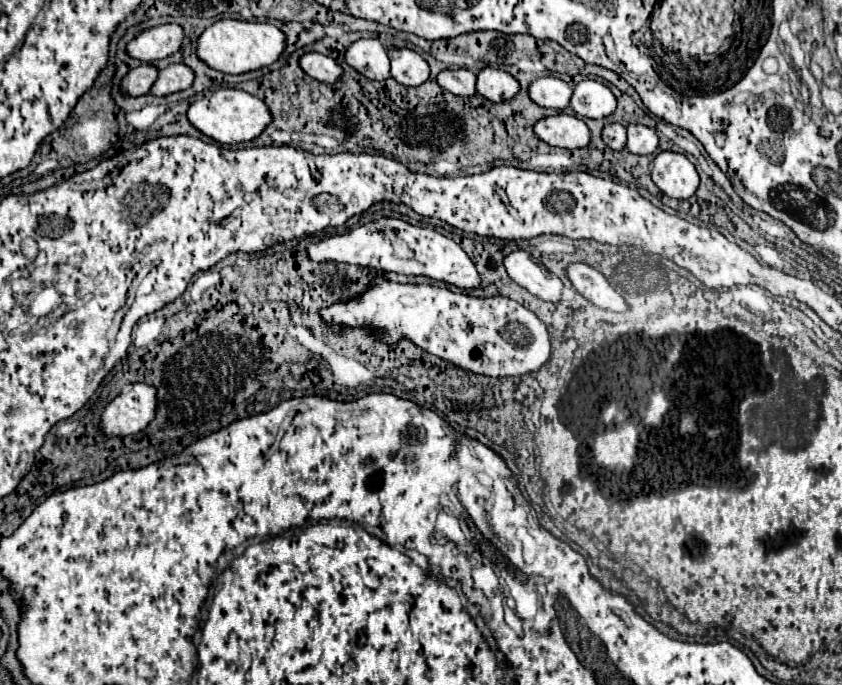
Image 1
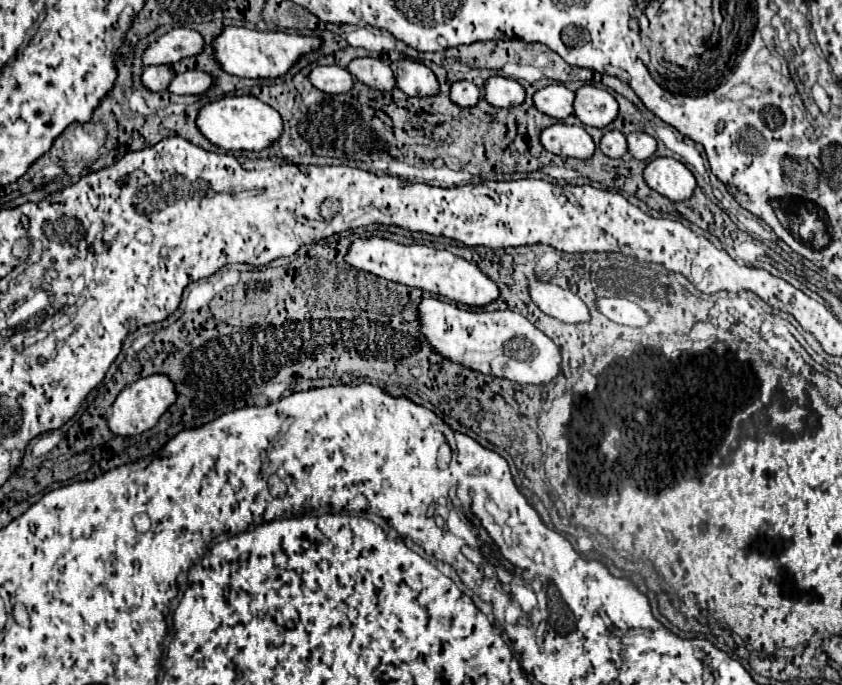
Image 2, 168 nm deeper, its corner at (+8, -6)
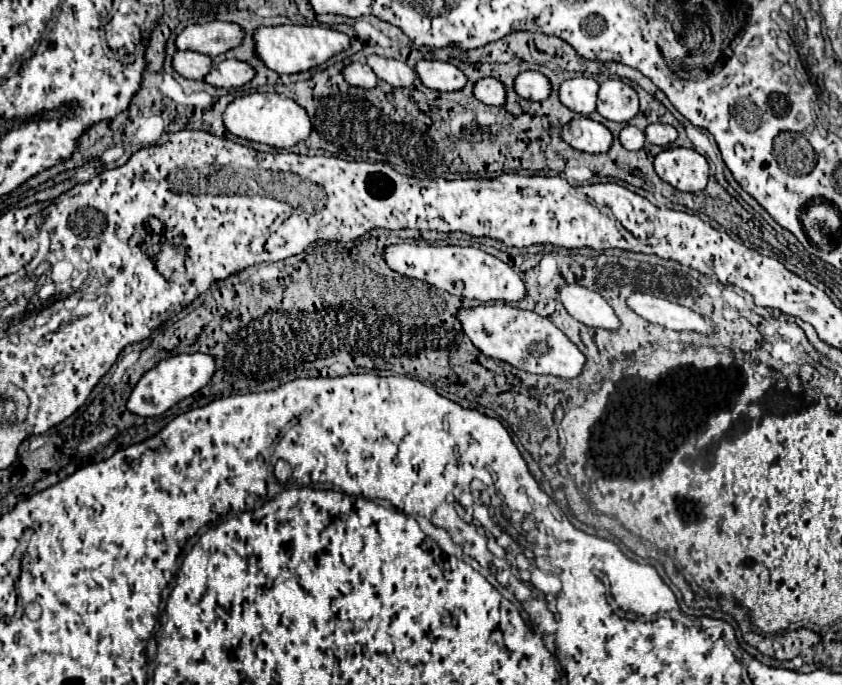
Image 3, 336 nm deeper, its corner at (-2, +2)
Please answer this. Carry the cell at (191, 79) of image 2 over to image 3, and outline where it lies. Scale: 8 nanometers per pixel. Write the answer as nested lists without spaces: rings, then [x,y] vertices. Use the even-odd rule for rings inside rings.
[[[227,59],[209,71],[205,81],[215,87],[231,89],[231,87],[243,87],[253,77],[255,77],[255,69],[251,69],[251,65],[237,59]]]

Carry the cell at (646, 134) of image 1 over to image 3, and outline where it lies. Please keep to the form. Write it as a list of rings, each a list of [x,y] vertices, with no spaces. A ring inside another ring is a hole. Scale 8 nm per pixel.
[[[653,123],[653,125],[649,125],[645,129],[645,135],[647,135],[647,141],[649,143],[661,145],[661,147],[673,143],[679,137],[677,129],[673,125],[665,125],[665,123]]]

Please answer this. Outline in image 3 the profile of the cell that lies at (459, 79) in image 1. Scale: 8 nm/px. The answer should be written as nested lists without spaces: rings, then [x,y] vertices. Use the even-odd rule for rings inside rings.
[[[481,79],[475,83],[475,97],[485,105],[503,105],[505,103],[505,87],[497,79]]]

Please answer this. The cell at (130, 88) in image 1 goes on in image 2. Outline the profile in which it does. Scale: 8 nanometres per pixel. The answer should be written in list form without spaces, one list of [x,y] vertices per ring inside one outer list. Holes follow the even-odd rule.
[[[159,65],[159,67],[145,67],[141,73],[141,83],[149,89],[149,91],[165,91],[169,81],[173,79],[173,71],[169,69],[169,65]]]

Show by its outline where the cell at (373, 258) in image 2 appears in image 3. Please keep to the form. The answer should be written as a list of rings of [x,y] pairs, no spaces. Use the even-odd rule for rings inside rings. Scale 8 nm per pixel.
[[[401,243],[401,245],[391,245],[385,249],[385,261],[387,265],[411,279],[425,281],[437,289],[443,289],[451,295],[465,297],[465,299],[477,299],[477,301],[505,301],[505,303],[515,303],[521,301],[527,293],[525,283],[521,277],[503,261],[497,257],[475,249],[475,247],[455,247],[455,245],[445,245],[445,247],[433,247],[433,245],[417,245],[417,243]]]

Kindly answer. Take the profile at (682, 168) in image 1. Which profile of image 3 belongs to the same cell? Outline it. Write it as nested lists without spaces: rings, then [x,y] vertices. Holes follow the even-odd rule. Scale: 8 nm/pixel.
[[[685,147],[663,149],[655,157],[655,171],[663,181],[671,183],[675,189],[689,193],[703,191],[709,177],[707,159],[695,149]]]

